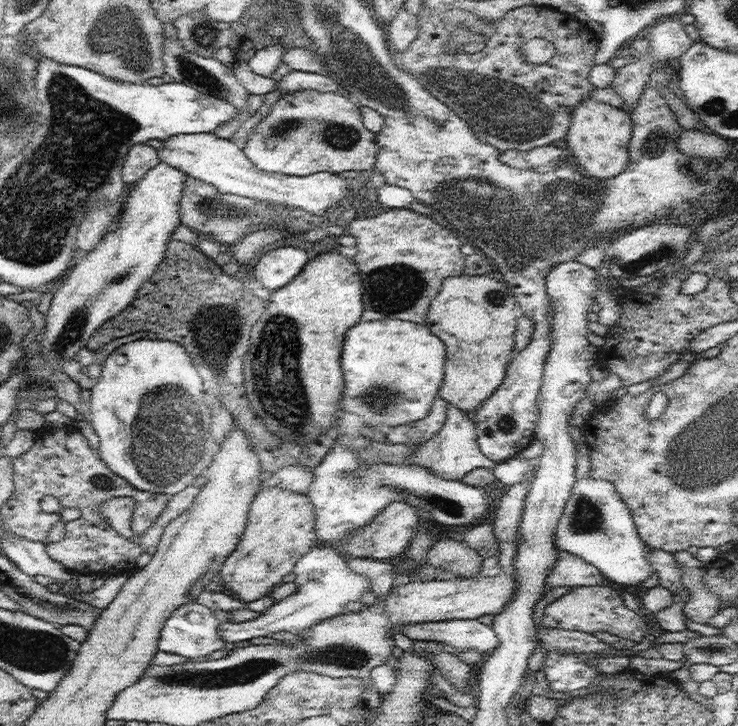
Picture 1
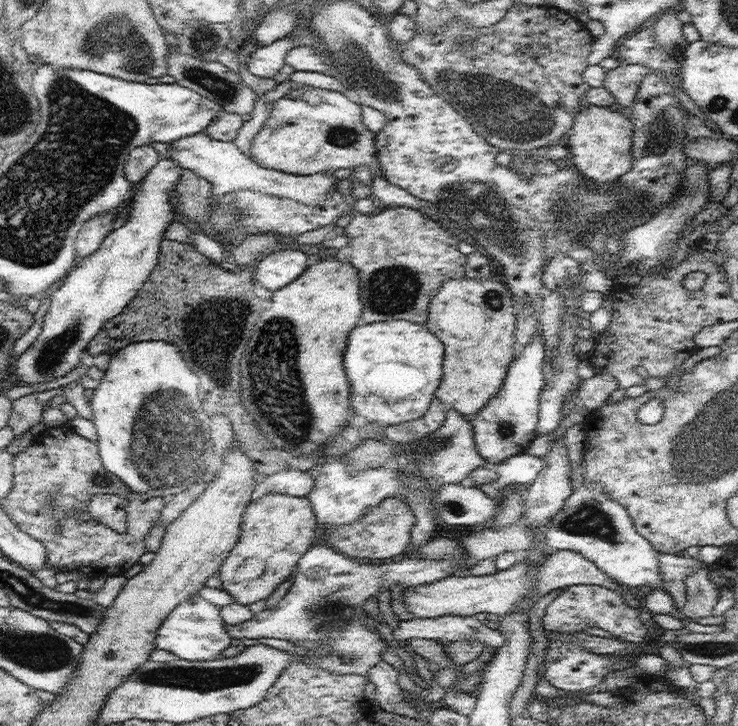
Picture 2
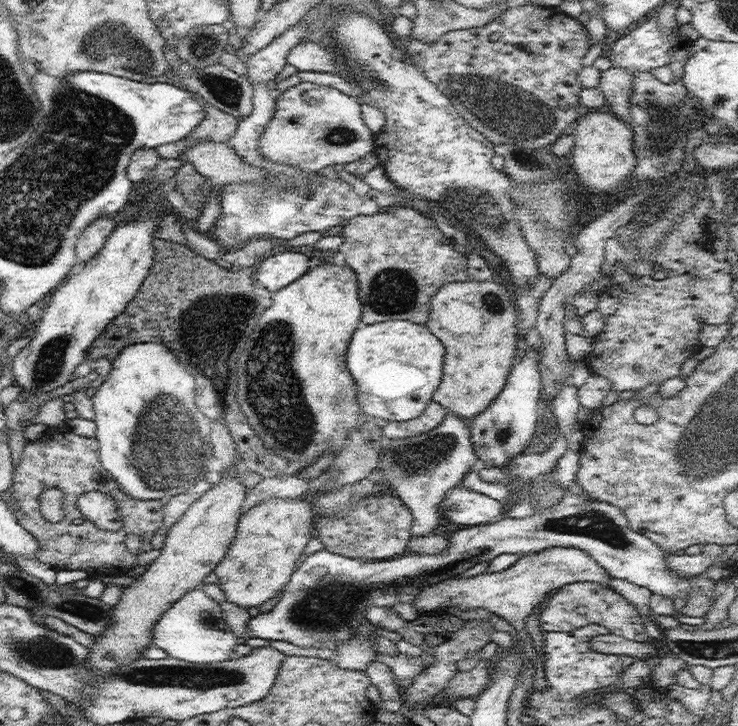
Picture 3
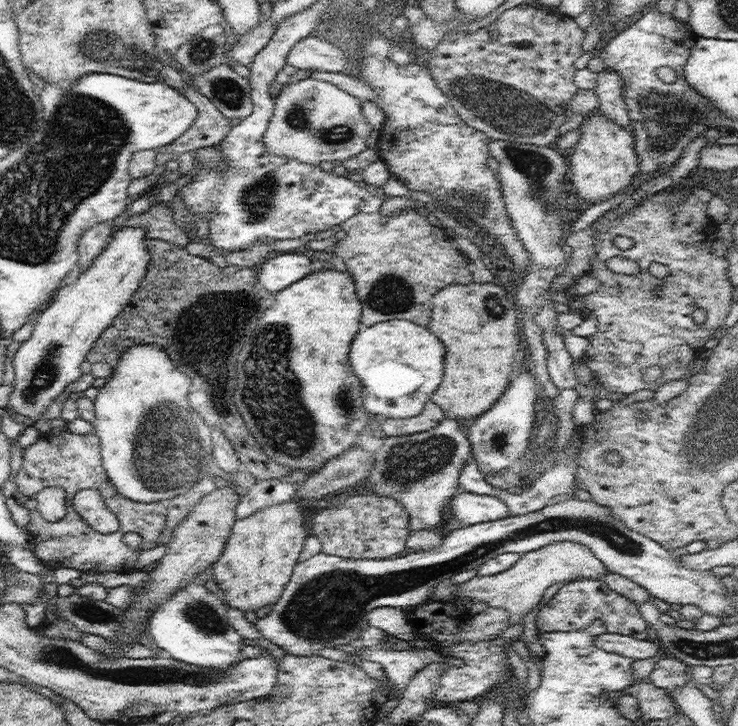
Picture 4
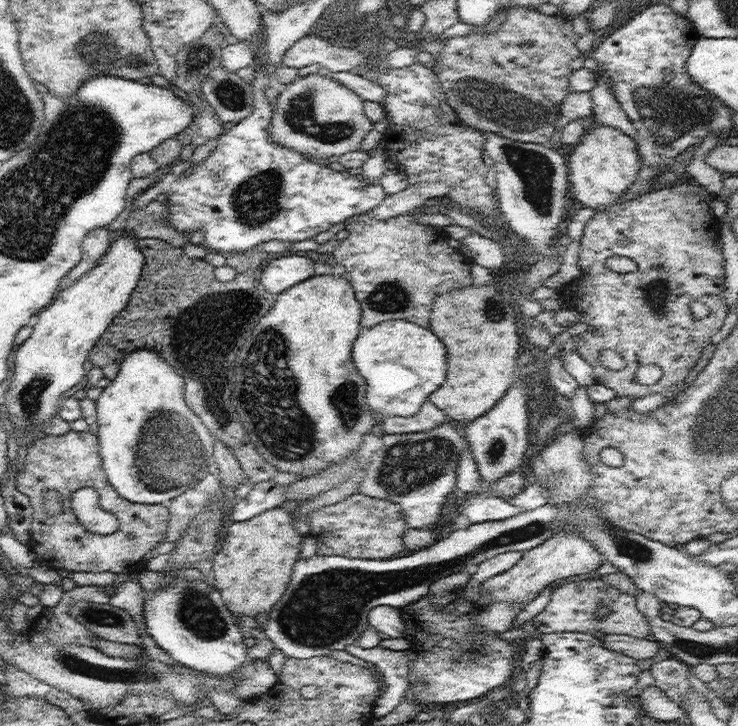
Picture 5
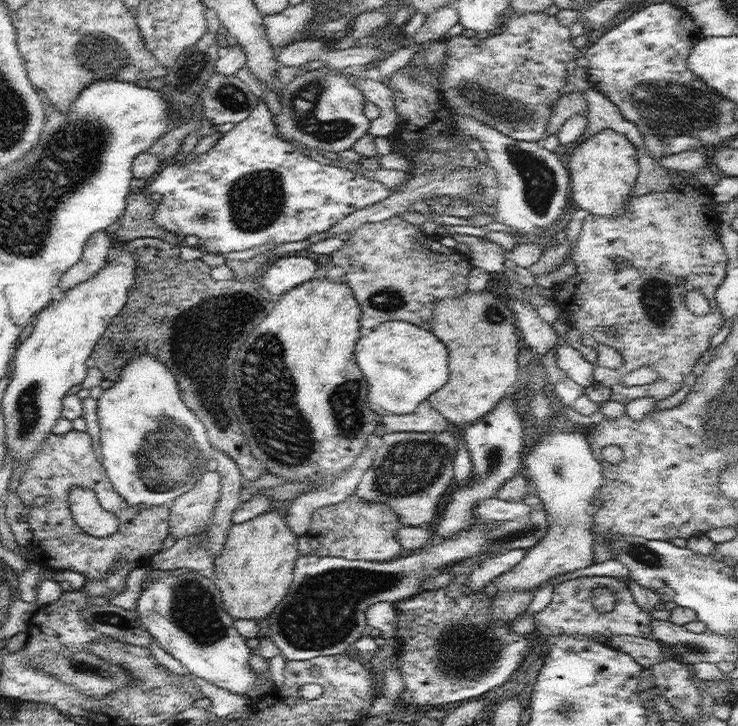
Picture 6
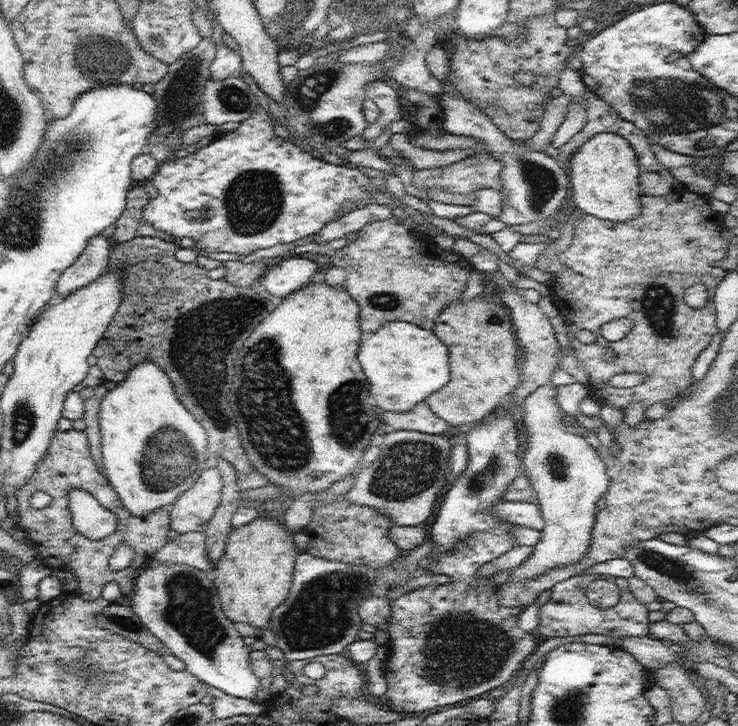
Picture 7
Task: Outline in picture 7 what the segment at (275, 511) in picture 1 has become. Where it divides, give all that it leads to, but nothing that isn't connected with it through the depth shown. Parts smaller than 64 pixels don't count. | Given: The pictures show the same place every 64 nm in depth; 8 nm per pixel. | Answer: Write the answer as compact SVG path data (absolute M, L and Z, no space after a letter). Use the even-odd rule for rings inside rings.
M276 517L260 518L231 528L224 554L213 570L221 610L232 622L269 629L273 611L286 600L292 588L297 552L295 539Z

